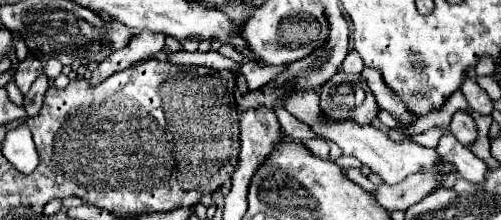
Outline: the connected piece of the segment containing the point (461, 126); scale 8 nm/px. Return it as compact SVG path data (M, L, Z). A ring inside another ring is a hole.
M457 111L453 115L453 121L449 125L451 133L457 137L457 141L465 147L471 147L477 139L477 127L475 127L475 121L471 115L463 113L463 111Z

